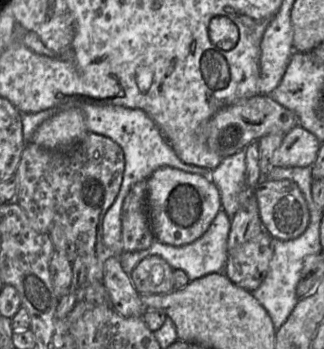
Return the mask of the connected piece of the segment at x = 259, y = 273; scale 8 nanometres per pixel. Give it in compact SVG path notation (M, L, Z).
M263 230L255 238L246 241L229 251L228 261L223 273L237 286L252 292L256 290L265 279L269 264L273 257L272 236Z

